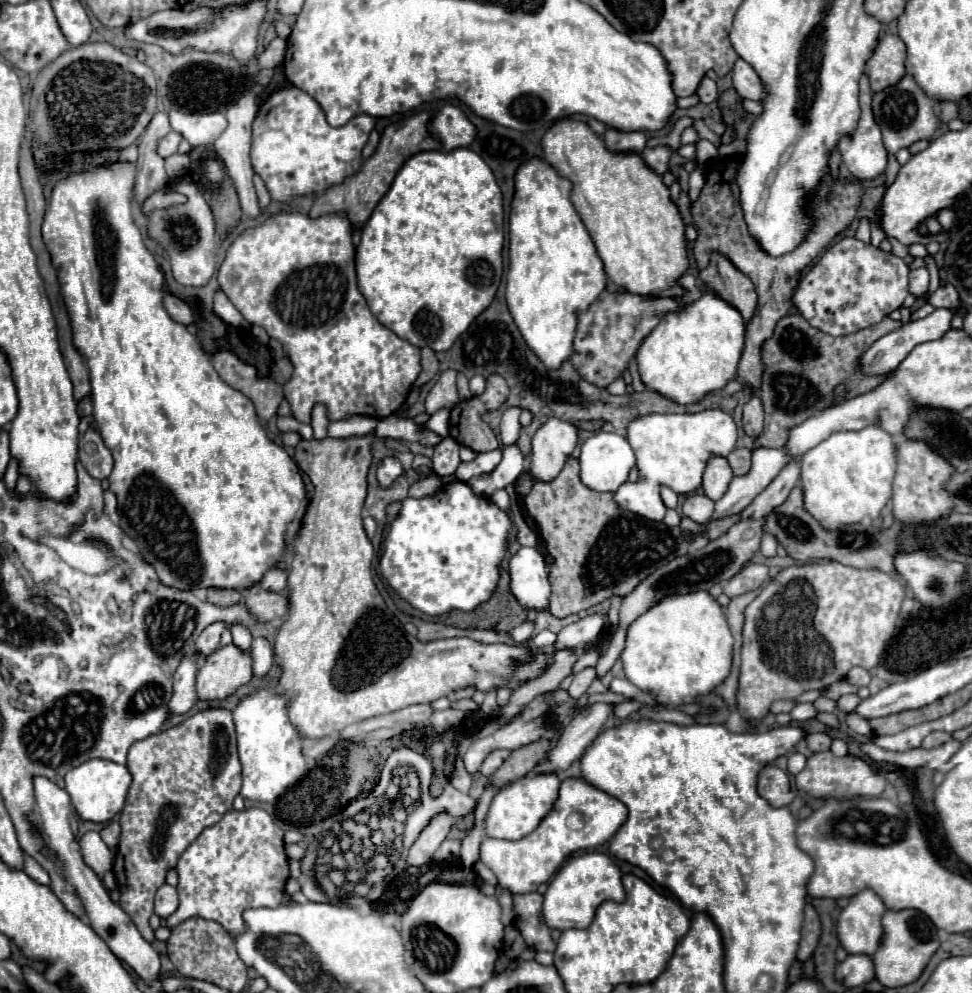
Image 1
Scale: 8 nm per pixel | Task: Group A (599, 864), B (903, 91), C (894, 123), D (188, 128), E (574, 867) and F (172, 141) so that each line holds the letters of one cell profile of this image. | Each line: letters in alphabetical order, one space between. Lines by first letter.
A E
B C
D
F

